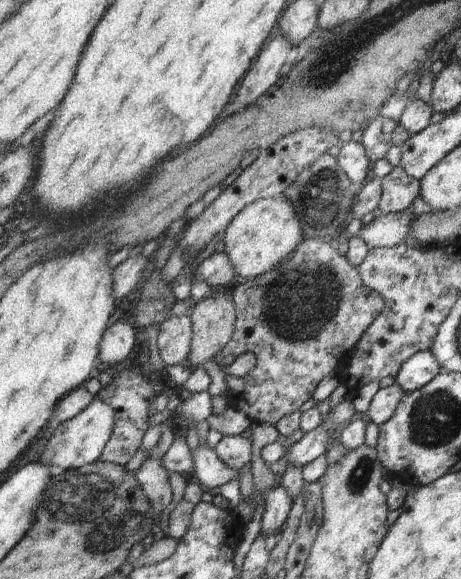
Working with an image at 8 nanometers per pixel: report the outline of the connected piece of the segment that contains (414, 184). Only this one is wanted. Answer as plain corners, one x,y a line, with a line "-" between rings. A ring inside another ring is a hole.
399,166
392,167
382,180
383,196
380,200
380,210
383,215
405,210
419,194
419,181

